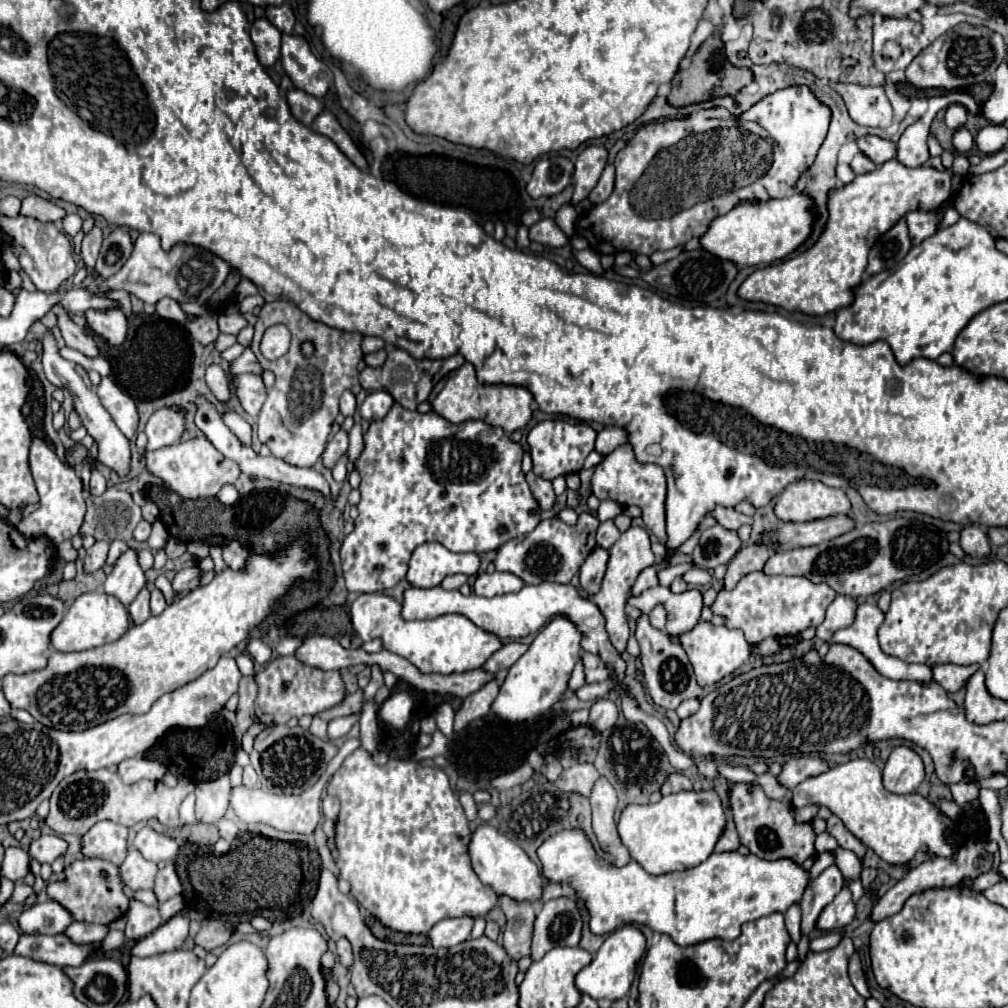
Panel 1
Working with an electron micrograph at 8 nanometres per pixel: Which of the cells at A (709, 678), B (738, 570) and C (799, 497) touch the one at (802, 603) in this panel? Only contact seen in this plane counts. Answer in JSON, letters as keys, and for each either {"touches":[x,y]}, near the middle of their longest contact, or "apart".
{"A":{"touches":[741,631]},"B":{"touches":[740,579]},"C":"apart"}

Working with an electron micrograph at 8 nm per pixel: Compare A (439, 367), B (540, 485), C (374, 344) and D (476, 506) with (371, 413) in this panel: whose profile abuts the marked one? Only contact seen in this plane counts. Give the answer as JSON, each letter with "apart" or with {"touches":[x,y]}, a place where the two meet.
{"A":{"touches":[384,390]},"B":"apart","C":"apart","D":{"touches":[384,415]}}

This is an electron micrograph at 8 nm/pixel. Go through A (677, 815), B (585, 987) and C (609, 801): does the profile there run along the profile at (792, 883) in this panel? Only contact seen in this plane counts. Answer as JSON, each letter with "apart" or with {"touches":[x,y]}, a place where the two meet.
{"A":{"touches":[670,871]},"B":{"touches":[623,925]},"C":{"touches":[616,863]}}

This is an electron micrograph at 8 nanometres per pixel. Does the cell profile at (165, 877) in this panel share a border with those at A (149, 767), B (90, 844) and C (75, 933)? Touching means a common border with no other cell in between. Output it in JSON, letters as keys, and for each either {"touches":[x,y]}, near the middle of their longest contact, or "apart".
{"A":"apart","B":"apart","C":"apart"}

